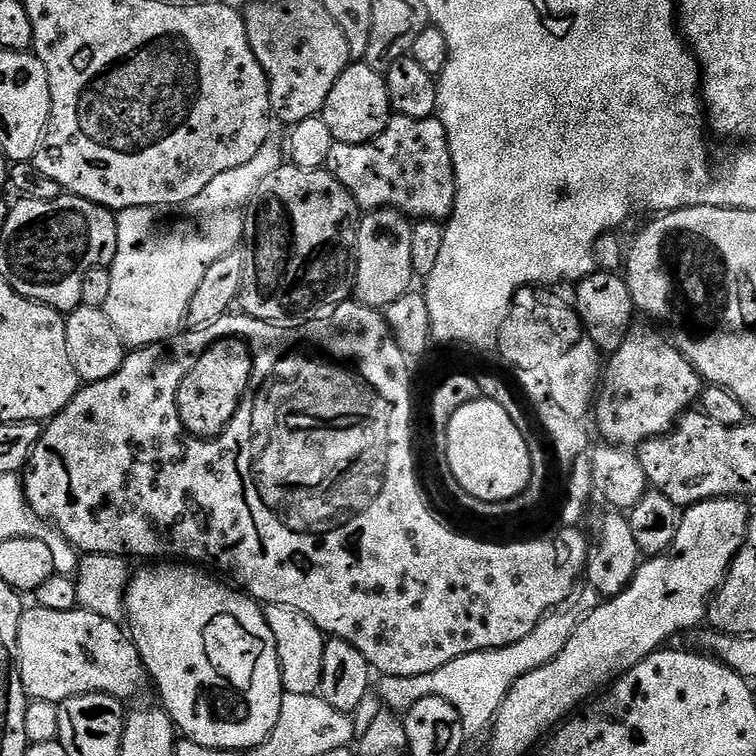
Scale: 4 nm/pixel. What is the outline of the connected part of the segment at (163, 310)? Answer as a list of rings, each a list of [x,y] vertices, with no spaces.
[[[272,134],[262,150],[258,150],[258,154],[250,158],[250,162],[238,166],[238,170],[226,170],[226,174],[218,174],[218,178],[214,178],[210,186],[206,186],[206,190],[198,194],[198,198],[183,205],[184,220],[163,224],[156,217],[159,215],[154,208],[127,208],[117,215],[118,250],[110,265],[110,298],[106,298],[103,310],[129,349],[160,344],[185,327],[190,298],[194,298],[198,286],[202,286],[202,274],[206,274],[206,270],[214,262],[218,262],[218,258],[228,252],[237,251],[238,245],[244,239],[244,209],[248,207],[254,190],[258,190],[262,178],[267,178],[274,170],[278,170],[285,160],[286,152],[282,147],[281,137],[279,140],[276,134]]]

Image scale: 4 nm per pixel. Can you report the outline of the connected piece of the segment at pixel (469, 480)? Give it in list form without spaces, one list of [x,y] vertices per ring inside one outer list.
[[[477,398],[462,406],[451,418],[446,431],[450,470],[466,493],[482,502],[502,503],[522,494],[530,482],[531,452],[526,438],[514,426],[510,414],[498,402]]]

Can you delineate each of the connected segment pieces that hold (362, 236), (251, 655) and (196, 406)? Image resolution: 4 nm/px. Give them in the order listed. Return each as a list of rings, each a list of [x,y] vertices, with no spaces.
[[[376,208],[361,215],[354,253],[354,296],[359,303],[368,308],[387,310],[413,287],[414,273],[410,262],[412,225],[409,217],[393,208]]]
[[[156,562],[148,567],[152,568],[144,568],[137,576],[135,573],[129,579],[128,589],[124,592],[124,614],[127,631],[142,658],[145,673],[150,677],[151,683],[152,680],[156,683],[156,688],[160,691],[161,701],[159,700],[159,703],[177,729],[187,739],[198,742],[198,746],[225,748],[230,754],[236,754],[239,748],[241,750],[257,748],[274,730],[274,722],[278,722],[278,710],[282,710],[282,698],[286,695],[282,674],[280,673],[280,663],[278,662],[278,650],[274,646],[274,634],[270,634],[270,626],[264,617],[264,608],[243,591],[219,584],[215,580],[215,578],[217,579],[215,575],[209,574],[199,567],[189,566],[184,562]]]
[[[229,338],[214,342],[214,346],[198,358],[194,370],[182,378],[182,386],[178,386],[176,405],[182,426],[199,440],[215,440],[224,433],[234,414],[238,414],[251,377],[252,351],[243,340]]]

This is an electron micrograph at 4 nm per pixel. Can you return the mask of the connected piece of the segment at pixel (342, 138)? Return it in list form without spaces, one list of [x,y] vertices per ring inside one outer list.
[[[353,62],[334,82],[334,90],[330,90],[330,98],[326,98],[326,106],[322,113],[326,126],[330,126],[330,134],[337,144],[365,144],[373,140],[382,130],[386,130],[393,115],[390,106],[390,94],[386,94],[386,82],[383,75],[376,72],[366,63]]]

